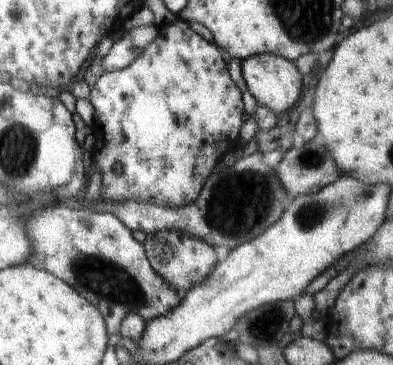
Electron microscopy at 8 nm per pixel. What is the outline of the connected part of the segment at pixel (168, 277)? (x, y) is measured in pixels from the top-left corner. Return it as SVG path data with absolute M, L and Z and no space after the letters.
M161 229L160 232L147 234L143 244L146 258L150 261L152 268L158 276L162 276L162 280L165 280L170 288L178 292L179 297L183 297L194 286L202 284L218 262L214 248L206 244L204 240L194 238L190 234L176 232L176 230Z

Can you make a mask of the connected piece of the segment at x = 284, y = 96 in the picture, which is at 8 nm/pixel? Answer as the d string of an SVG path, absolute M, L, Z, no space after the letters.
M270 53L257 54L241 61L242 76L257 103L269 108L277 115L284 114L295 106L302 90L302 74L292 62Z

